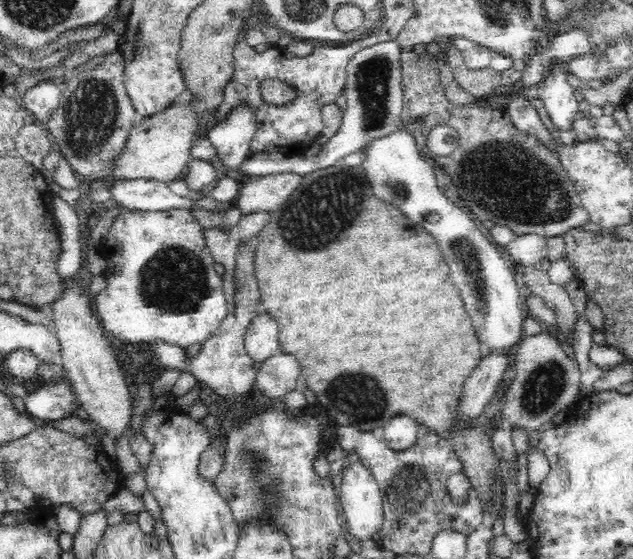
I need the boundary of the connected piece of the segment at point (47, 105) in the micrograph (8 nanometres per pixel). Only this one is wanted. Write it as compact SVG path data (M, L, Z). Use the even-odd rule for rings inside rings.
M40 81L19 96L19 101L29 110L31 119L45 127L47 120L59 107L61 91L52 81Z

